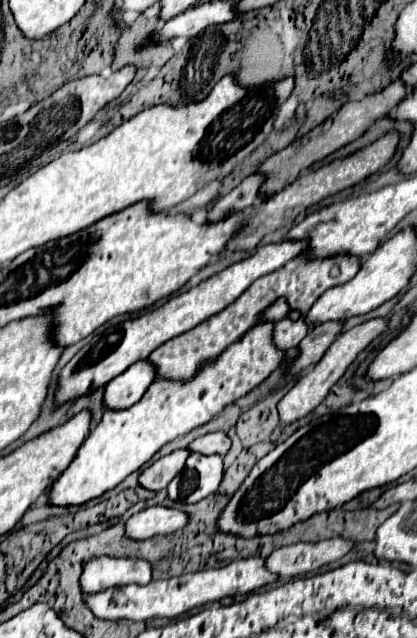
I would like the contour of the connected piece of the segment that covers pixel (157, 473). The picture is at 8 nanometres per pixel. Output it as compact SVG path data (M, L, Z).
M174 450L168 456L162 456L158 462L154 462L152 466L148 466L142 474L140 474L140 484L148 490L162 490L170 484L170 480L184 468L186 458L190 456L190 450Z

